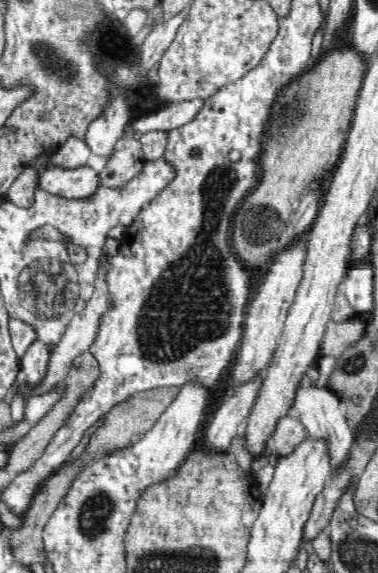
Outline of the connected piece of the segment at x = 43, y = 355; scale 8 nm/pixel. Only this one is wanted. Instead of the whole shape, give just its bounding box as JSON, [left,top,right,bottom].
[20,340,51,388]

